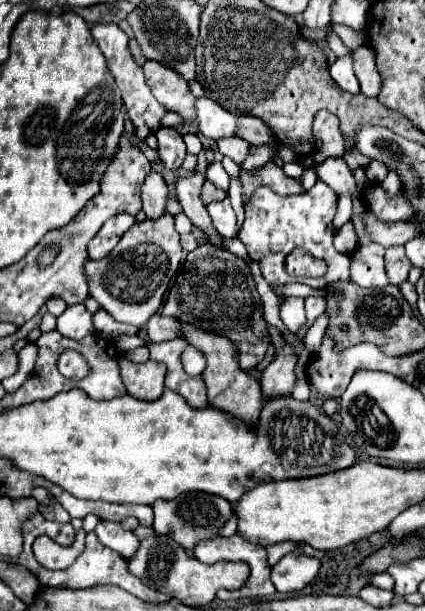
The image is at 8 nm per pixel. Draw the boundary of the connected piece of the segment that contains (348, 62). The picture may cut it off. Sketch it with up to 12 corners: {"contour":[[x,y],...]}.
{"contour":[[352,54],[336,58],[330,76],[342,90],[360,92]]}

